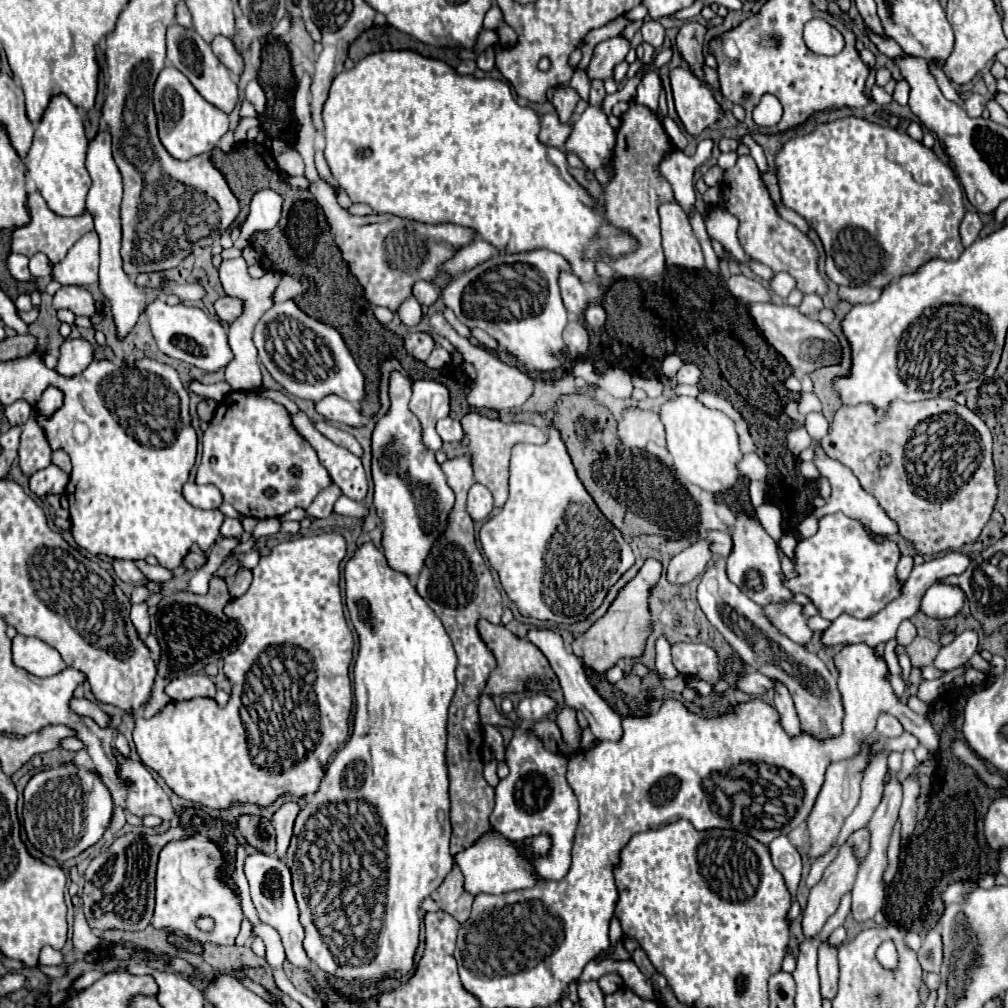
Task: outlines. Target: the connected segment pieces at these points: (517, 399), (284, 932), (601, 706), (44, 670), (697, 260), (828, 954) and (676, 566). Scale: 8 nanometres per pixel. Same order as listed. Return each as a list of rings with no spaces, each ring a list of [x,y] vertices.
[[[492,358],[476,368],[476,382],[470,386],[468,404],[476,408],[496,408],[508,410],[522,406],[532,394],[532,380],[514,366]]]
[[[258,852],[258,854],[248,854],[246,864],[244,864],[244,872],[250,882],[250,894],[252,894],[252,902],[256,906],[260,922],[272,926],[280,934],[284,950],[286,950],[286,958],[292,964],[296,964],[298,968],[306,970],[310,966],[310,958],[302,946],[304,926],[300,924],[300,910],[298,910],[298,904],[296,904],[296,898],[292,892],[290,868],[284,862],[280,862],[280,858]]]
[[[532,628],[532,630],[528,630],[528,640],[532,644],[536,644],[542,650],[542,654],[548,658],[550,666],[554,668],[554,672],[556,672],[556,676],[560,680],[562,692],[566,692],[566,706],[570,706],[574,710],[580,710],[586,716],[586,720],[590,724],[590,730],[596,736],[596,740],[616,740],[616,738],[620,738],[620,734],[622,734],[620,716],[590,686],[580,658],[576,658],[572,652],[566,650],[562,636],[558,632],[554,632],[554,630],[548,630],[548,628]]]
[[[16,634],[12,640],[12,662],[34,676],[56,676],[66,668],[56,650],[38,638],[26,638],[22,634]]]
[[[662,202],[658,208],[662,222],[662,248],[666,262],[678,268],[704,268],[700,242],[696,240],[684,208],[676,202]]]
[[[824,940],[818,948],[818,974],[820,974],[822,998],[832,1000],[838,986],[838,958],[836,958],[836,948],[828,940]]]
[[[704,540],[694,542],[680,554],[676,554],[668,564],[668,582],[672,584],[688,584],[696,576],[700,576],[710,562],[712,552]]]

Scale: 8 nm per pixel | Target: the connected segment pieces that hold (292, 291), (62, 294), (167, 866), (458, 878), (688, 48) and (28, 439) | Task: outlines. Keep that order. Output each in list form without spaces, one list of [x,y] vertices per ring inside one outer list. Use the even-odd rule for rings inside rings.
[[[282,276],[282,280],[280,280],[280,284],[278,284],[278,288],[276,288],[276,302],[284,302],[284,300],[290,300],[290,298],[294,298],[294,296],[298,296],[298,294],[302,294],[306,290],[306,286],[302,284],[302,280],[298,280],[298,278],[292,278],[292,276]]]
[[[62,286],[56,294],[54,294],[54,308],[68,308],[72,310],[76,316],[92,316],[96,314],[96,304],[92,294],[82,288],[82,286]]]
[[[204,836],[182,838],[176,842],[168,842],[158,858],[156,872],[156,912],[152,926],[164,932],[180,930],[200,944],[220,944],[232,946],[234,938],[240,932],[240,922],[244,918],[240,894],[230,888],[226,880],[220,878],[220,868],[226,864],[228,856],[220,850],[216,842]],[[200,914],[208,914],[216,920],[216,928],[212,934],[204,934],[194,926],[194,918]]]
[[[452,870],[446,880],[432,892],[432,900],[440,910],[454,916],[458,922],[466,922],[470,916],[474,896],[464,890],[464,876],[460,870]]]
[[[686,22],[676,36],[676,48],[682,60],[690,66],[692,74],[700,80],[704,80],[704,54],[702,54],[704,34],[706,34],[704,26],[696,22]]]
[[[30,416],[30,420],[22,426],[22,436],[20,436],[20,468],[24,474],[32,476],[36,470],[42,470],[46,466],[50,466],[50,446],[40,430],[40,426],[36,424],[34,416]]]

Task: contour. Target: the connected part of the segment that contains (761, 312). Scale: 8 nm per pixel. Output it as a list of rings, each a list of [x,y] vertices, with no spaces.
[[[756,302],[750,304],[750,316],[754,318],[754,324],[762,330],[768,344],[772,344],[792,368],[812,372],[820,366],[838,364],[840,362],[840,344],[838,338],[818,320],[812,320],[798,312],[798,308],[788,304],[772,304],[772,302]]]

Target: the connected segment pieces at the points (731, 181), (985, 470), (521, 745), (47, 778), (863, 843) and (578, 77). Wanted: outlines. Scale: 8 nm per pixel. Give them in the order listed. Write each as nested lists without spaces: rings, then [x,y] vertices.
[[[738,156],[738,162],[724,172],[724,180],[720,188],[722,188],[726,210],[734,214],[740,222],[738,240],[746,250],[746,254],[770,266],[774,272],[788,272],[796,280],[796,288],[802,294],[824,296],[828,292],[828,284],[818,272],[818,250],[814,242],[776,212],[768,188],[760,178],[760,172],[752,156]]]
[[[950,398],[920,402],[896,400],[884,418],[878,418],[868,404],[854,408],[840,406],[830,432],[820,442],[830,458],[844,462],[856,474],[860,486],[872,494],[884,512],[898,524],[898,534],[914,544],[922,556],[956,550],[974,542],[994,510],[998,486],[992,464],[990,430],[976,412]]]
[[[548,694],[530,696],[518,704],[516,714],[520,722],[514,728],[514,736],[506,750],[506,764],[510,768],[510,774],[496,786],[496,808],[490,816],[492,828],[500,830],[508,840],[516,844],[522,844],[524,838],[542,832],[552,836],[552,850],[548,852],[548,856],[536,860],[536,870],[546,880],[560,880],[568,872],[572,838],[578,824],[578,802],[566,780],[568,760],[566,756],[546,748],[542,740],[532,732],[534,724],[552,714],[554,710],[556,700]]]
[[[72,764],[34,774],[24,788],[24,828],[30,844],[44,856],[66,862],[94,846],[110,824],[112,796],[102,780]]]
[[[860,828],[856,832],[850,834],[850,838],[846,840],[846,844],[850,844],[854,848],[854,854],[858,858],[858,862],[862,864],[868,850],[870,850],[870,830],[868,828]]]
[[[576,68],[569,82],[569,86],[576,90],[581,99],[588,101],[590,94],[590,80],[586,72]]]

